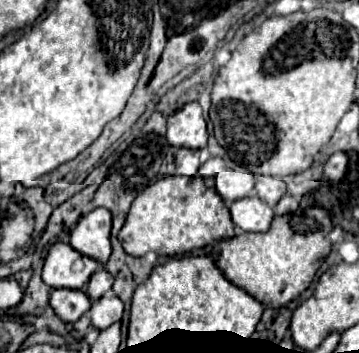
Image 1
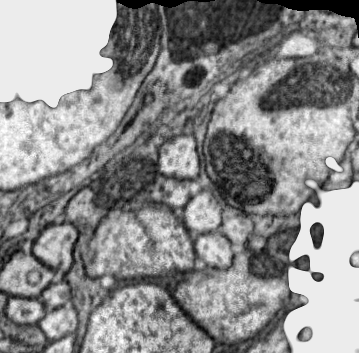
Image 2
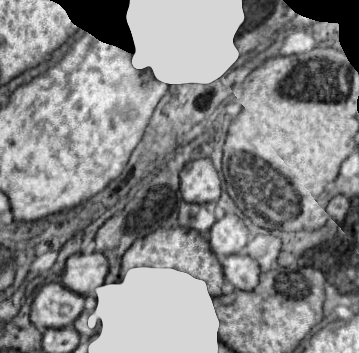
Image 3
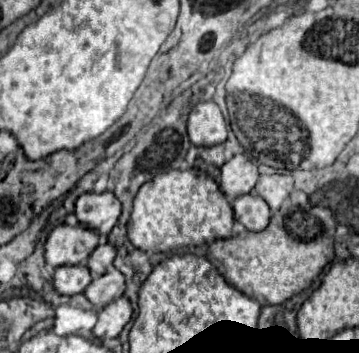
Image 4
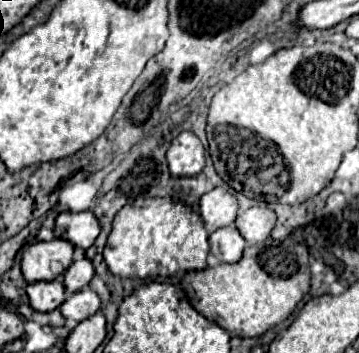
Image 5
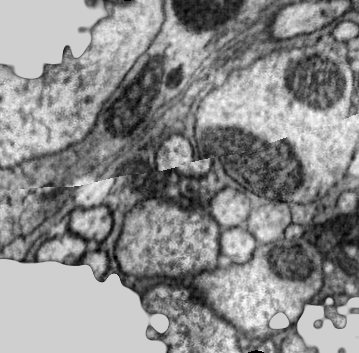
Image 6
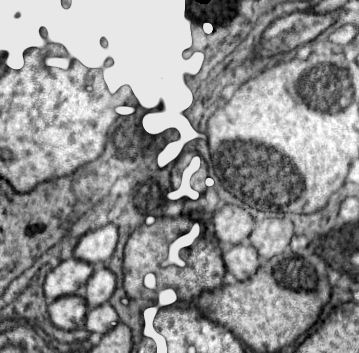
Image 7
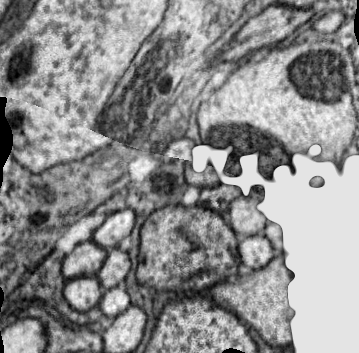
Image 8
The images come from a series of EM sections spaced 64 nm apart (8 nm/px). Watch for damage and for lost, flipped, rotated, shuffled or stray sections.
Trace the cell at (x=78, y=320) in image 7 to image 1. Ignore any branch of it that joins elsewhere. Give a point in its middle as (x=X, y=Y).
(x=69, y=305)

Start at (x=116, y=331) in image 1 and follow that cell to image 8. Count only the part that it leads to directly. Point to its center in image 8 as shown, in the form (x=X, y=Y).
(x=128, y=330)

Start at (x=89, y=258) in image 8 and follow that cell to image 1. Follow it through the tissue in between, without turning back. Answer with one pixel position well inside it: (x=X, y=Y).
(x=63, y=268)

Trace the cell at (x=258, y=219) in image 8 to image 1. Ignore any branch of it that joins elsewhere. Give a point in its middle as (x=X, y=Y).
(x=234, y=181)

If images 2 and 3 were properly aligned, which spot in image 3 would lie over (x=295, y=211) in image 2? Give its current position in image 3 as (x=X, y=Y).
(x=319, y=225)

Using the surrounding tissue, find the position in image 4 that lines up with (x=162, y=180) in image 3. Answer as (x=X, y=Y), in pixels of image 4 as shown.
(x=169, y=121)

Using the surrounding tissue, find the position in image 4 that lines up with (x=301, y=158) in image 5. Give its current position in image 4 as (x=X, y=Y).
(x=320, y=123)

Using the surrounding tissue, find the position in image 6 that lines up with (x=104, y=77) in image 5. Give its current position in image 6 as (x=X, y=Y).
(x=95, y=79)

